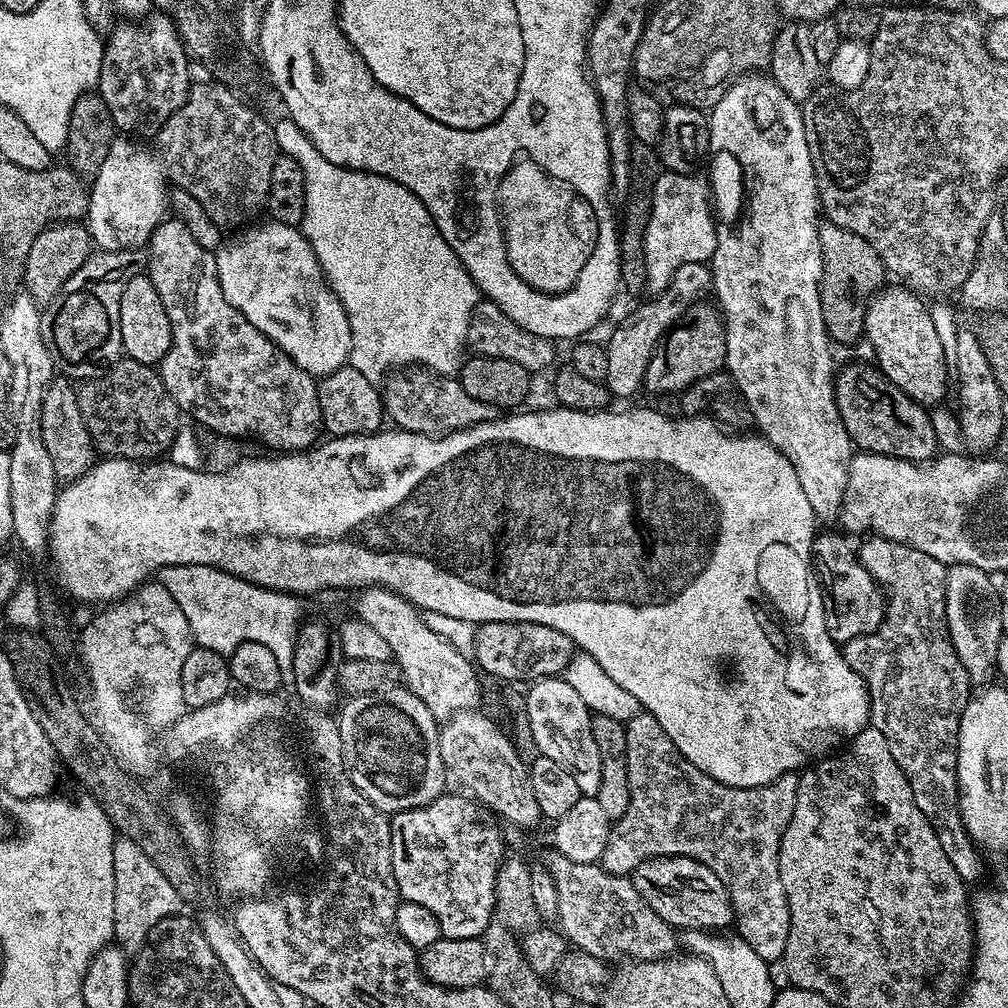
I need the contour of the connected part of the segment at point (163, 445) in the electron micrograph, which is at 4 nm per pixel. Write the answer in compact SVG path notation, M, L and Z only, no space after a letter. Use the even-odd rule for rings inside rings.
M122 358L103 376L81 383L78 395L95 451L104 458L151 462L163 457L182 423L179 406L150 364Z

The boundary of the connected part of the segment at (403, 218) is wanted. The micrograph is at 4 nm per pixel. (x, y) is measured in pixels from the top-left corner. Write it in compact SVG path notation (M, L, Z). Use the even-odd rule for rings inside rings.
M291 118L283 119L278 122L275 121L274 124L276 147L283 155L293 156L298 162L298 166L302 166L302 174L306 174L306 214L304 215L302 231L314 250L314 258L318 258L318 266L324 271L324 280L330 286L332 293L338 298L338 302L346 310L346 318L350 322L350 334L352 335L352 349L348 355L350 367L358 370L358 374L366 374L366 378L370 378L373 382L383 381L389 370L396 370L401 366L431 368L433 372L445 378L459 373L462 363L460 351L465 351L472 312L480 303L482 297L479 290L476 289L475 282L470 278L470 274L462 266L458 254L454 254L454 250L450 250L446 238L442 238L430 210L426 210L422 201L413 192L406 190L406 186L402 186L390 178L379 176L373 172L359 172L353 168L343 168L326 158L322 158L322 154L316 149L312 139Z

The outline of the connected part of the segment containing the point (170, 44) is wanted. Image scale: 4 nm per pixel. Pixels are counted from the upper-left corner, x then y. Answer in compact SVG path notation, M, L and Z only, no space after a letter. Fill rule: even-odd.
M153 11L151 14L117 23L104 40L104 57L98 85L98 95L106 102L117 129L124 134L137 132L140 136L149 135L148 137L159 132L161 126L186 102L190 87L188 64L190 65L190 56L180 40L176 24L164 13Z

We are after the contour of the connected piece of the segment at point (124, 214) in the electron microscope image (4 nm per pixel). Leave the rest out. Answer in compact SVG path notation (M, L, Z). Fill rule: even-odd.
M126 136L113 140L110 152L89 191L86 226L95 247L101 251L145 247L170 208L168 179L161 161L153 151L150 153L129 140Z

